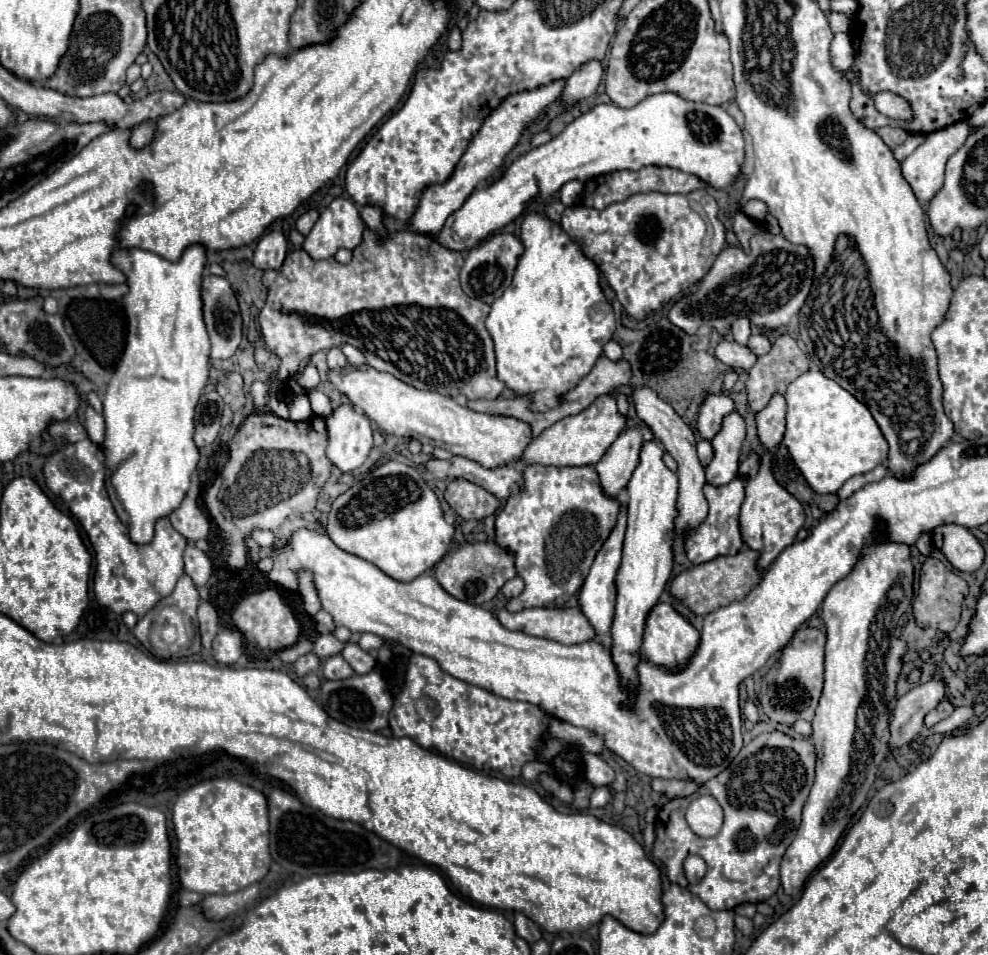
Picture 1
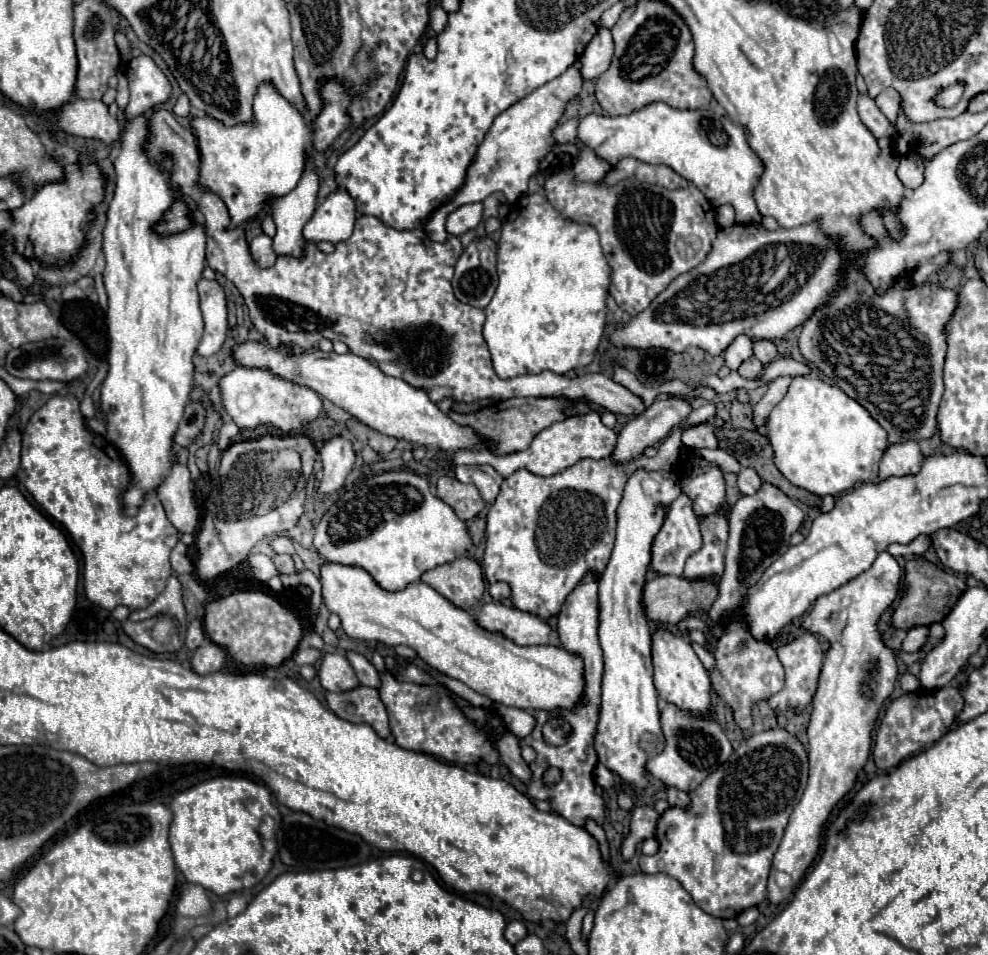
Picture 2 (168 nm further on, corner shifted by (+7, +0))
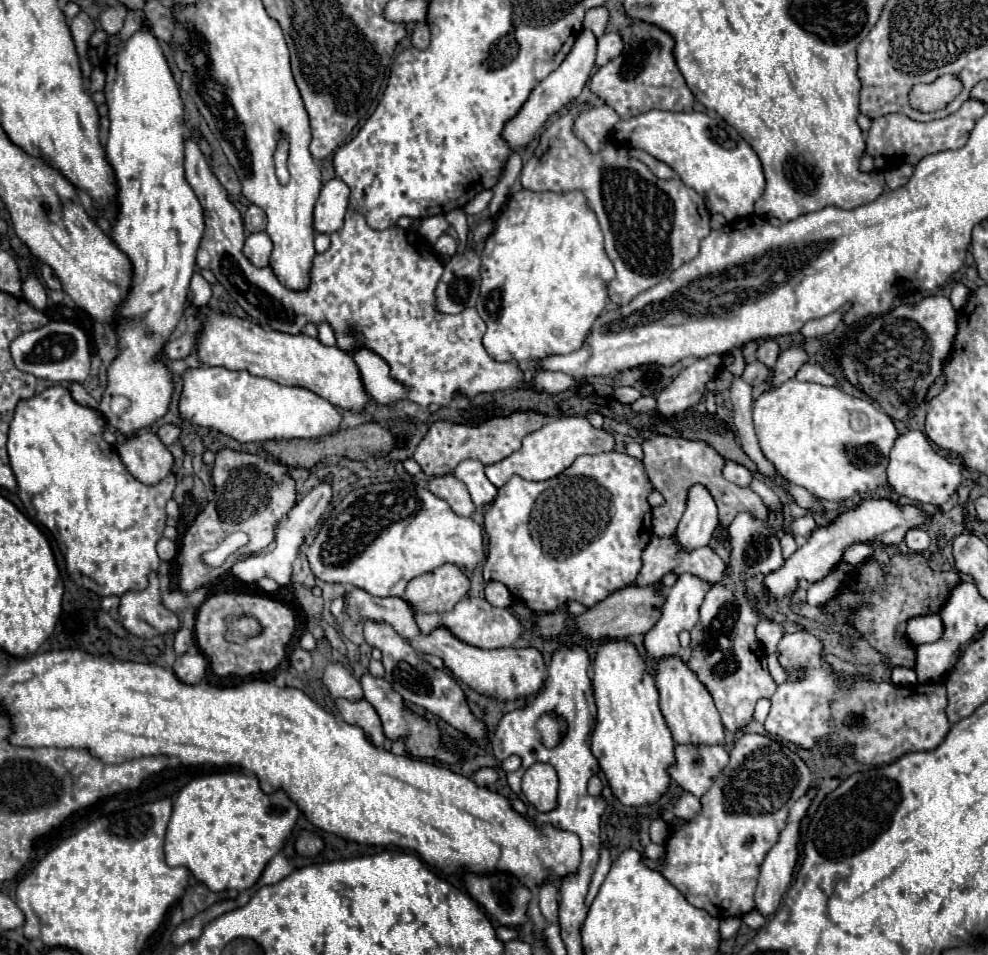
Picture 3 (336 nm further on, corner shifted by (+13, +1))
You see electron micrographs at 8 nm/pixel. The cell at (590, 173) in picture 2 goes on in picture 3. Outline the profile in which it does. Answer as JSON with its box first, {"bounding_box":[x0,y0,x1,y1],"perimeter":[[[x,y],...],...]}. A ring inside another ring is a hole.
{"bounding_box":[575,105,619,151],"perimeter":[[[609,105],[593,107],[593,109],[585,111],[581,117],[577,117],[575,135],[579,139],[583,139],[589,149],[599,151],[603,145],[605,133],[609,129],[613,129],[617,121],[619,121],[619,115]]]}

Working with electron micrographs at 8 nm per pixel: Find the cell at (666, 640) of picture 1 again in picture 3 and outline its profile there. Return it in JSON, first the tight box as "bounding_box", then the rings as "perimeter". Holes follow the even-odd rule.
{"bounding_box":[655,657,725,745],"perimeter":[[[665,657],[657,663],[655,685],[659,689],[661,713],[677,743],[693,745],[725,745],[725,729],[709,691],[701,685],[697,675],[681,661],[681,657]]]}

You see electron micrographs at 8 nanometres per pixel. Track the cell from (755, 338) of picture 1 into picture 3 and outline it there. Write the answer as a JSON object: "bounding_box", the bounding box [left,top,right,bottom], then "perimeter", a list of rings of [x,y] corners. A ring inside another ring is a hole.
{"bounding_box":[757,339,779,367],"perimeter":[[[769,339],[769,341],[765,341],[759,349],[757,349],[757,359],[761,361],[761,363],[765,363],[767,367],[773,367],[775,365],[775,361],[777,361],[777,357],[779,357],[779,345],[777,345],[777,341],[773,341],[773,339]]]}

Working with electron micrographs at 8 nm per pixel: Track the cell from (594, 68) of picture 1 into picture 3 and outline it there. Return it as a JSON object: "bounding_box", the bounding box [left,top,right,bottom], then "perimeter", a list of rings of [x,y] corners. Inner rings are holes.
{"bounding_box":[597,33,623,65],"perimeter":[[[605,33],[603,37],[599,37],[599,45],[597,45],[597,65],[605,65],[613,57],[621,55],[621,51],[623,51],[621,35],[619,33]]]}

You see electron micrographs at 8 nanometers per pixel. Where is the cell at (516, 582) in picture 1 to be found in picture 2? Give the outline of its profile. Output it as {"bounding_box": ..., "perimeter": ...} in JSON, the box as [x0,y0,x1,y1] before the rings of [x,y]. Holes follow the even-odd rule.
{"bounding_box":[489,582,511,602],"perimeter":[[[495,582],[495,584],[491,584],[489,592],[491,592],[493,600],[497,600],[497,602],[507,600],[507,598],[511,596],[511,588],[509,588],[509,584],[507,584],[507,582]]]}

